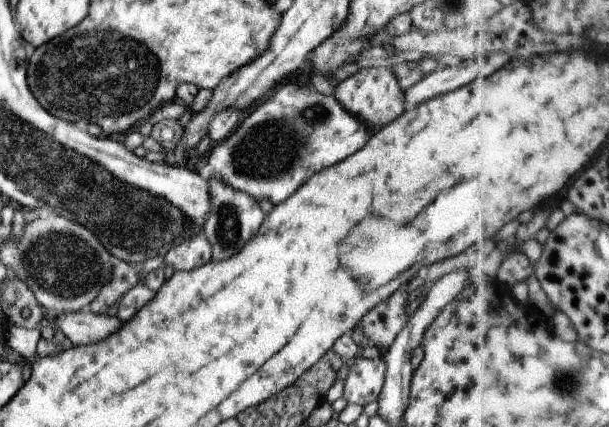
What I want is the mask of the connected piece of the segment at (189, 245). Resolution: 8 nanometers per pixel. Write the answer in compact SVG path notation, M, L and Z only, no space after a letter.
M204 231L195 237L189 237L173 247L164 259L164 265L173 267L173 271L193 270L205 263L209 263L212 259L211 243Z

